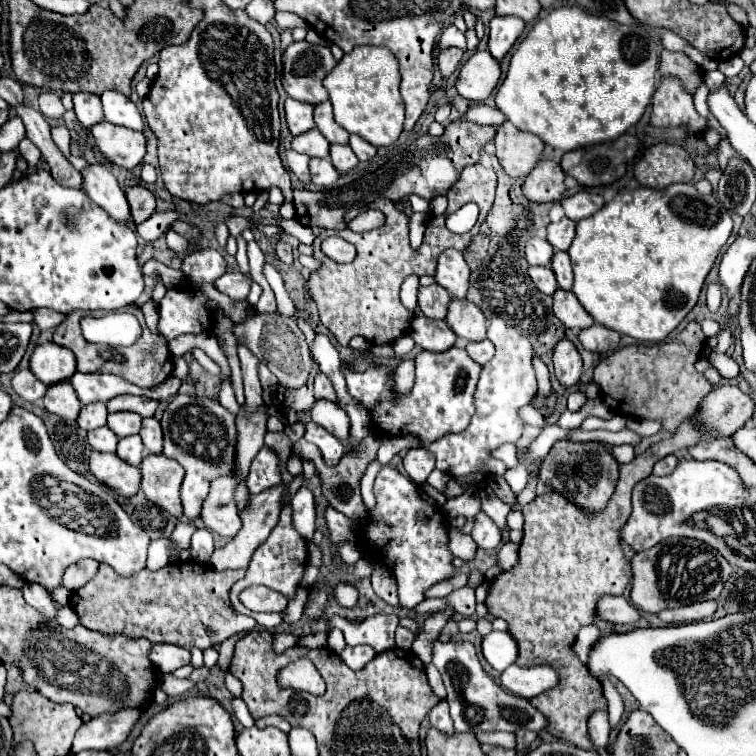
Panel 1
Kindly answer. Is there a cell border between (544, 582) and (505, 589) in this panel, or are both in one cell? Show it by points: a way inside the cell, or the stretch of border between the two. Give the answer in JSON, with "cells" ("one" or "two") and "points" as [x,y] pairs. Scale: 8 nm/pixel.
{"cells":"one","points":[[526,584]]}

